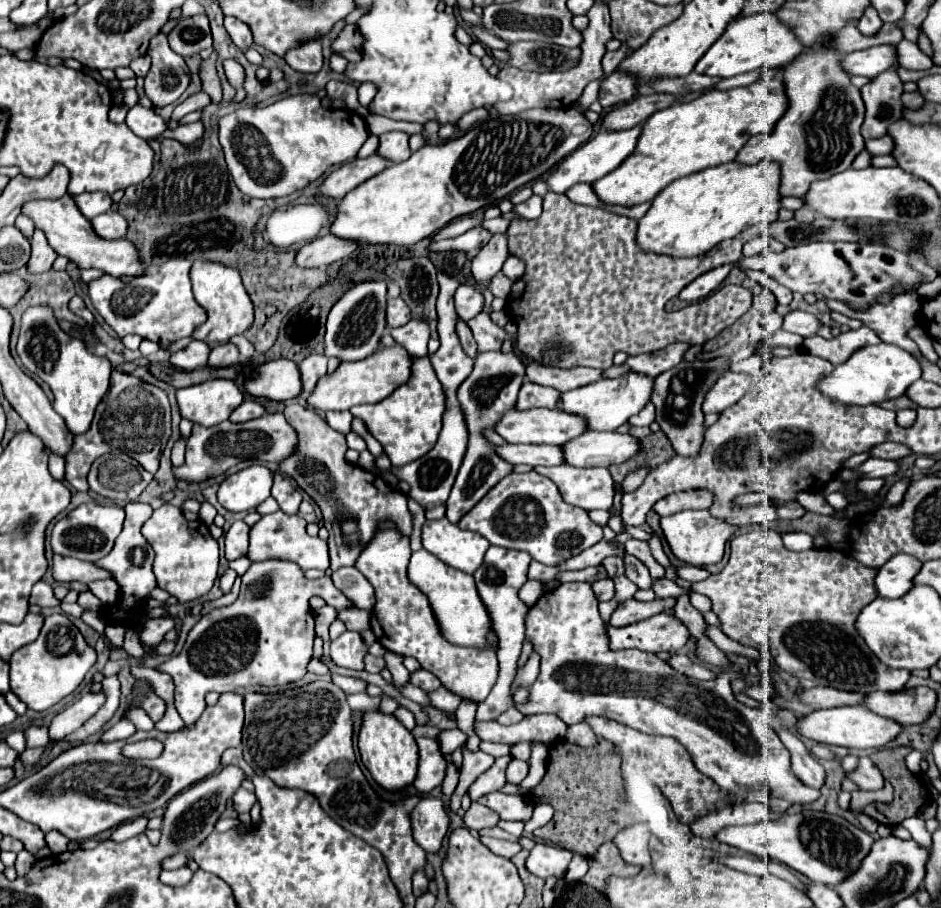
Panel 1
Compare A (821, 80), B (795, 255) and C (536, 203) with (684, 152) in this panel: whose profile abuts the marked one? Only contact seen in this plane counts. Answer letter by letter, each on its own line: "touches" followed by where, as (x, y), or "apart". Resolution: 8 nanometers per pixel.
A: touches (787, 99)
B: apart
C: apart

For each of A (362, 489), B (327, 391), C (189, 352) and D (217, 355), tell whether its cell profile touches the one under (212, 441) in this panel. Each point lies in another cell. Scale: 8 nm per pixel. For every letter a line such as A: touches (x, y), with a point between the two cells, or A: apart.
A: touches (295, 436)
B: apart
C: apart
D: apart

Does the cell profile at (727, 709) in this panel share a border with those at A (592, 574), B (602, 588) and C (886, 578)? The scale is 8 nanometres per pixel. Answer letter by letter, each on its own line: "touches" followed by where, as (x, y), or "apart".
A: touches (575, 581)
B: touches (594, 593)
C: apart

